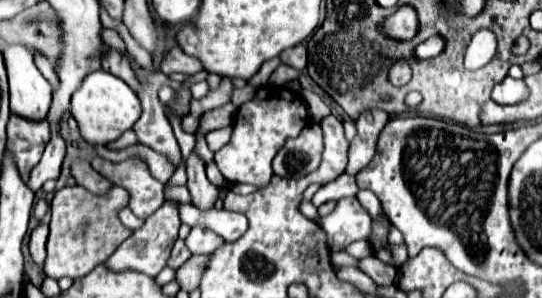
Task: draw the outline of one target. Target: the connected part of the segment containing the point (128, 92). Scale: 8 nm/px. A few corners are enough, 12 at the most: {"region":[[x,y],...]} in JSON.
{"region":[[91,72],[71,116],[89,144],[105,146],[141,116],[121,78]]}

